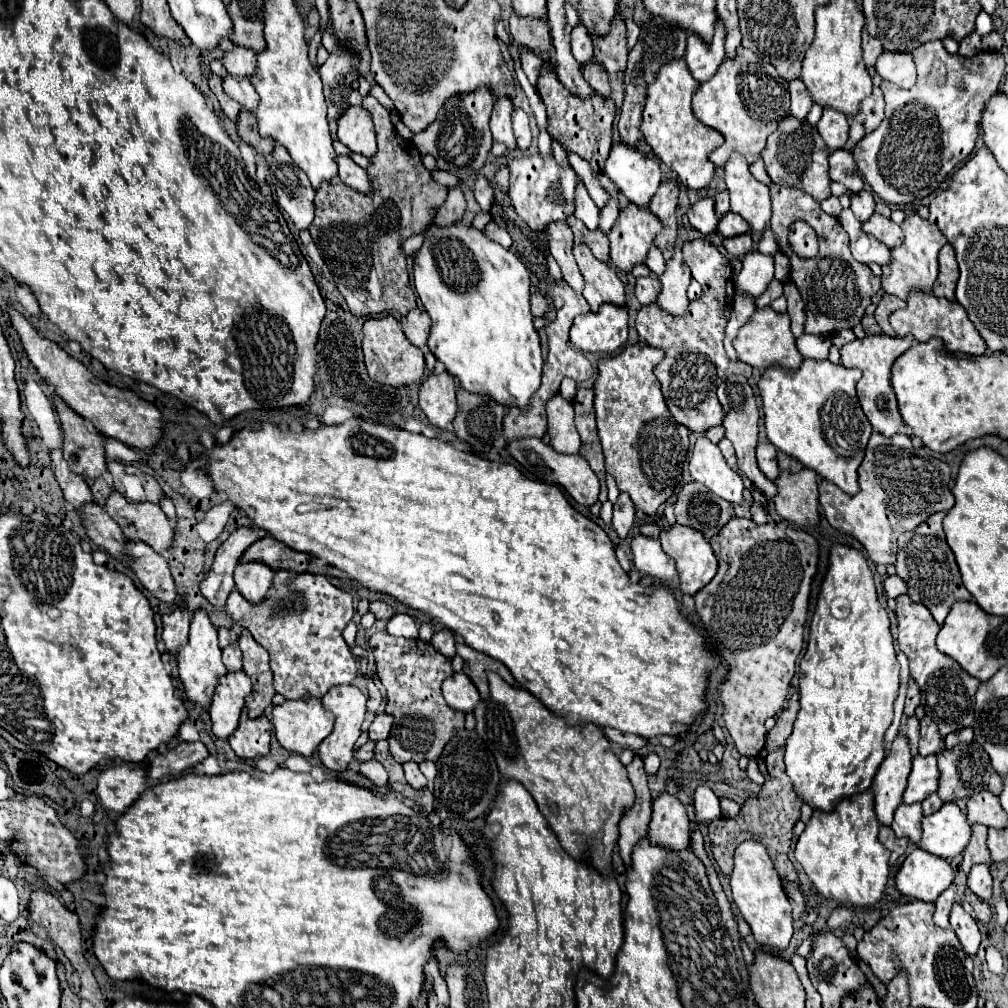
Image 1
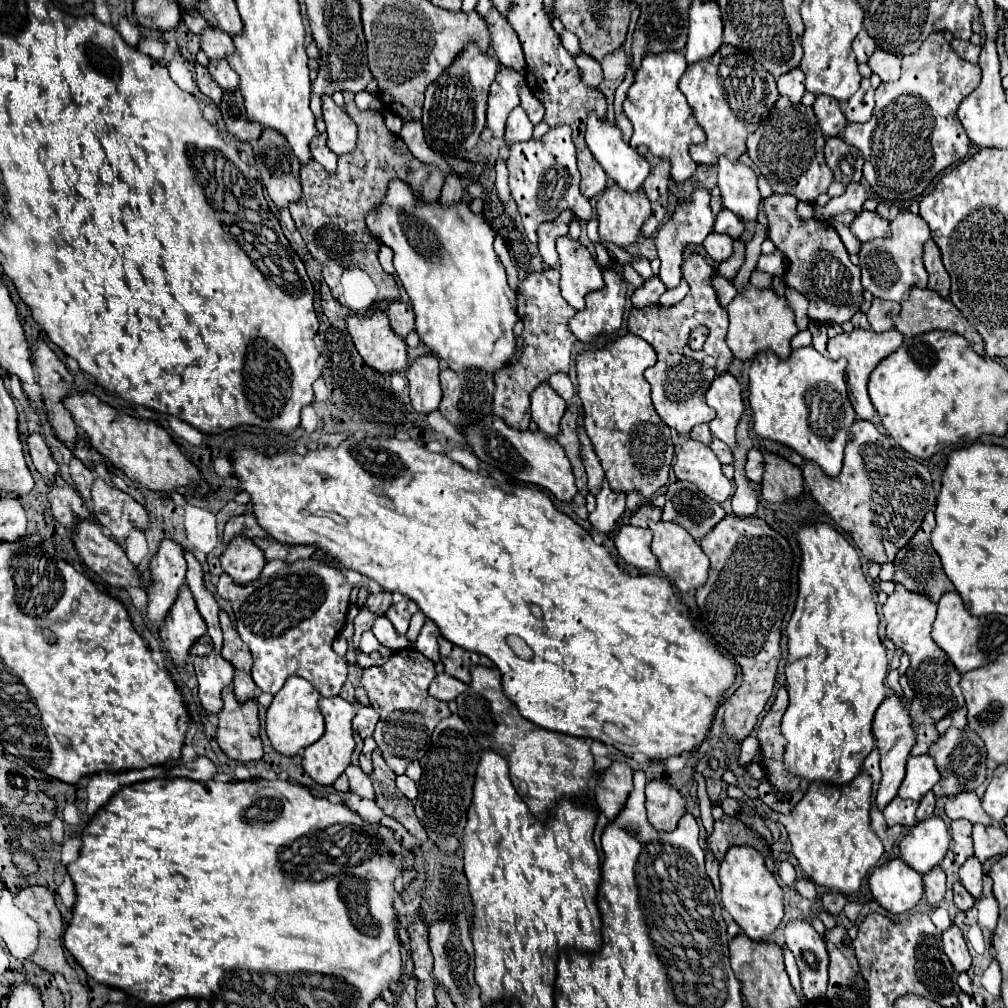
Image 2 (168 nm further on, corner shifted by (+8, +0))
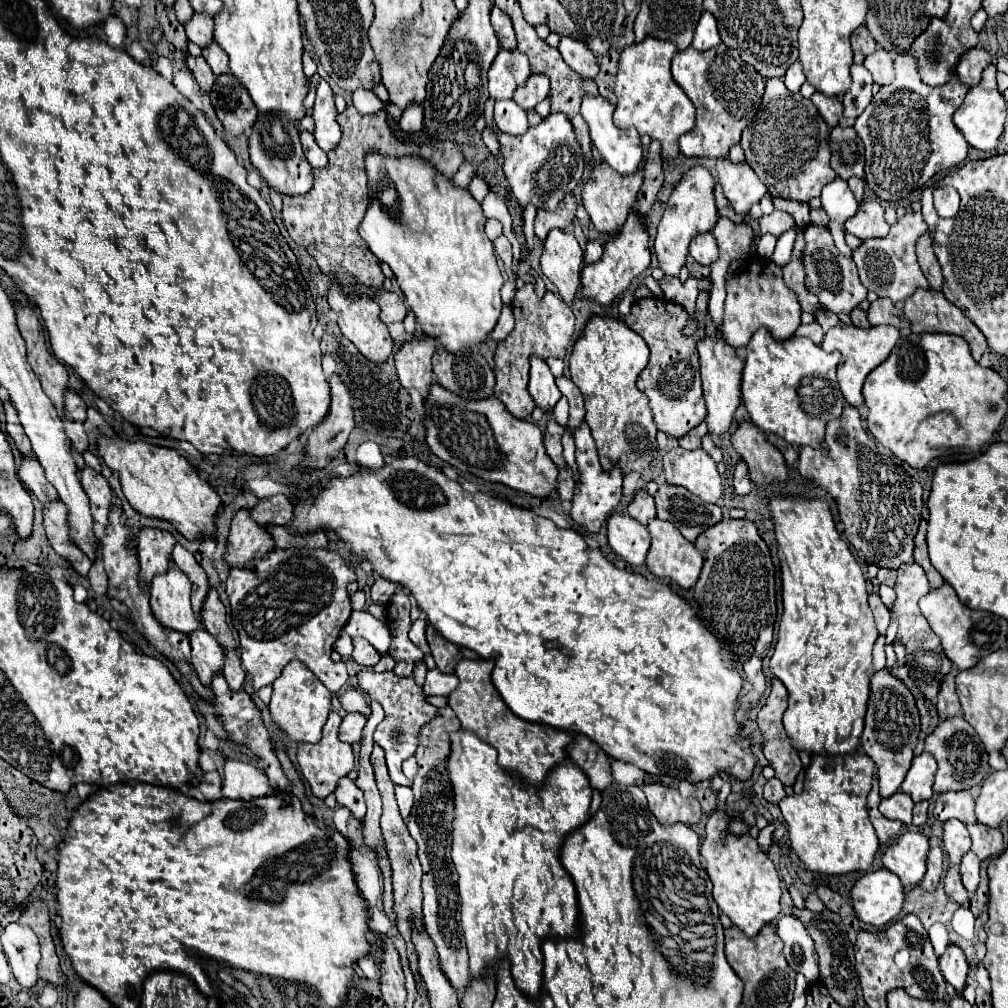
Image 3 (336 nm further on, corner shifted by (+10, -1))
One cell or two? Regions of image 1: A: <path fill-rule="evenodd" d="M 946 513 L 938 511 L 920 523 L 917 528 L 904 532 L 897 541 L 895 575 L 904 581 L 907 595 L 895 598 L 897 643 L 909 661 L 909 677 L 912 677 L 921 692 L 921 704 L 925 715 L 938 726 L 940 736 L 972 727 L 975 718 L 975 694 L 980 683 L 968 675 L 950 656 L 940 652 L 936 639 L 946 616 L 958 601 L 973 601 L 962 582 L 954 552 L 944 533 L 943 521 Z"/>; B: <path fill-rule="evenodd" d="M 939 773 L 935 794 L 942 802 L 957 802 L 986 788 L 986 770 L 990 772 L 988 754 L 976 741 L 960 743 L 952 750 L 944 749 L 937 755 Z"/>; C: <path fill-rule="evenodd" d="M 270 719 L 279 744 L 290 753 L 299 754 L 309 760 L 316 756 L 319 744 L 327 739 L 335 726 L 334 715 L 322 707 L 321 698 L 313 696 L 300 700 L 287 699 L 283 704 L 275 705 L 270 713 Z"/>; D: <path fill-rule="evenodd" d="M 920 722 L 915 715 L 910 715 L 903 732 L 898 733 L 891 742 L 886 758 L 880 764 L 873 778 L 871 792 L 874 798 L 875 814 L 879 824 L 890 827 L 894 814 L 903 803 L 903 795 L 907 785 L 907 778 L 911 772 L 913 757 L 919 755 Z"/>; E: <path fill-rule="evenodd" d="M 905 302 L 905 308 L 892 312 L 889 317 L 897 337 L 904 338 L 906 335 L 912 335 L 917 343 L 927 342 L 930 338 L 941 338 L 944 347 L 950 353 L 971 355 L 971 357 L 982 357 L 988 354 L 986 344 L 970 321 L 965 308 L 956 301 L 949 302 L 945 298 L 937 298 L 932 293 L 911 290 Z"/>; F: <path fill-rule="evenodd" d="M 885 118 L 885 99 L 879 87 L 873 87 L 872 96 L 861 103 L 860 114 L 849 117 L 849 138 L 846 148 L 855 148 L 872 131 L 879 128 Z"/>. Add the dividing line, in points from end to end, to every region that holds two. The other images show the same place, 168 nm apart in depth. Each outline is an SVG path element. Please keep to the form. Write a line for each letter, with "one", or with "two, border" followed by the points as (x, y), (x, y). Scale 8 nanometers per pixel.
A: two, border (906, 595), (914, 601), (921, 603), (940, 627)
B: one
C: one
D: two, border (902, 732), (907, 739), (909, 752), (913, 756)
E: one
F: one

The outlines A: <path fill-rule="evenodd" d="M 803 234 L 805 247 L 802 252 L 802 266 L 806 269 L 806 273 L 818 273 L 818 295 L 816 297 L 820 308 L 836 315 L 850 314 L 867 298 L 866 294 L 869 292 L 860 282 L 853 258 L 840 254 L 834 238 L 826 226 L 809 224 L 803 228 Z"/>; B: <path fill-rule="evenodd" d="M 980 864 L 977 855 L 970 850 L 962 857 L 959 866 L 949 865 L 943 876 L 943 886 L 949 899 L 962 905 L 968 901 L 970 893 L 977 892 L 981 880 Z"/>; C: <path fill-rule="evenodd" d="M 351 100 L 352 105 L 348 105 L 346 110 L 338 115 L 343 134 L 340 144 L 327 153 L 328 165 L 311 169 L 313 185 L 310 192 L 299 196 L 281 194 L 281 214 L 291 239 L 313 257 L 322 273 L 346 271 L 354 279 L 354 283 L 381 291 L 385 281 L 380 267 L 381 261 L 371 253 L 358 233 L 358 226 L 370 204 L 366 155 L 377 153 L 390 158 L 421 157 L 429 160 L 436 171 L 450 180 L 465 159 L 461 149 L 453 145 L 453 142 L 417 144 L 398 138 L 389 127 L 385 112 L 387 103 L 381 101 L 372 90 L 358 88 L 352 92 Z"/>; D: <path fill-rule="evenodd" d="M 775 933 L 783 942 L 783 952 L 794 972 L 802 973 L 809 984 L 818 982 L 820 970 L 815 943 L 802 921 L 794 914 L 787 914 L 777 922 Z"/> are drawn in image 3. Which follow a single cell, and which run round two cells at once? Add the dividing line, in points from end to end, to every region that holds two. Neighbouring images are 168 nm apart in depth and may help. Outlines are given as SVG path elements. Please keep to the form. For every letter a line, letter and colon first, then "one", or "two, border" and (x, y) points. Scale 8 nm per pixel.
A: one
B: two, border (959, 866), (958, 872), (961, 883), (968, 894)
C: two, border (353, 104), (362, 114), (373, 114), (379, 110), (384, 110)
D: one

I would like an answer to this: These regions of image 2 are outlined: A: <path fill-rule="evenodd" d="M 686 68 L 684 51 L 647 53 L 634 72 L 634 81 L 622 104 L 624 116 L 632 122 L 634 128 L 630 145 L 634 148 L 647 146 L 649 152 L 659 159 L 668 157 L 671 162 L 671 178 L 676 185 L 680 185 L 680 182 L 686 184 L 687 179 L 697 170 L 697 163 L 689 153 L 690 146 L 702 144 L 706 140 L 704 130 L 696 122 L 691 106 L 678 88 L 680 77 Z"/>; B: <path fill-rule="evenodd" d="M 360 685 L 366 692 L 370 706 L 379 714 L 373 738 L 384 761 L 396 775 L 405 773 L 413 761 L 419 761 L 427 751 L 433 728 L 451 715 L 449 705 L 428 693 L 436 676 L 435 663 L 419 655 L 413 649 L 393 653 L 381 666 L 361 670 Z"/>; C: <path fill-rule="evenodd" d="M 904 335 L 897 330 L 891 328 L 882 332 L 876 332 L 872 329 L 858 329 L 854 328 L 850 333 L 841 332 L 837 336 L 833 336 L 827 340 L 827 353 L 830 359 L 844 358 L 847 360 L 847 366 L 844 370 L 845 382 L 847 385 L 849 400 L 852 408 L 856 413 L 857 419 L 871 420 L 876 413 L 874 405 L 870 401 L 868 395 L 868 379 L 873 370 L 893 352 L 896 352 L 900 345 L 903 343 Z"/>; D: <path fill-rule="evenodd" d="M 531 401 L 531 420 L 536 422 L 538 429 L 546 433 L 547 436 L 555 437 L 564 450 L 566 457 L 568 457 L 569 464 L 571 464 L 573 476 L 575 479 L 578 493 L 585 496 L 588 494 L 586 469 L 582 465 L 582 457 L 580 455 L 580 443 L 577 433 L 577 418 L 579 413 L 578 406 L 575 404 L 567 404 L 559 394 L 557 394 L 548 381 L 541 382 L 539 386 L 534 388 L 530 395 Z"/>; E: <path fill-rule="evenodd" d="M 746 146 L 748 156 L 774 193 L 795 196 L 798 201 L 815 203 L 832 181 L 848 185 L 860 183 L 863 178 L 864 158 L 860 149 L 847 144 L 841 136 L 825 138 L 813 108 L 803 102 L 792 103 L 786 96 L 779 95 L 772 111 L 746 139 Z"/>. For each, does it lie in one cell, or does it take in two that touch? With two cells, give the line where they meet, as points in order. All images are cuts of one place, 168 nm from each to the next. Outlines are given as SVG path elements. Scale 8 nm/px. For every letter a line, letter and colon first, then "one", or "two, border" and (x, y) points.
A: one
B: one
C: one
D: two, border (568, 404), (559, 420), (559, 430), (555, 437)
E: two, border (827, 139), (824, 145), (824, 158), (834, 180)

